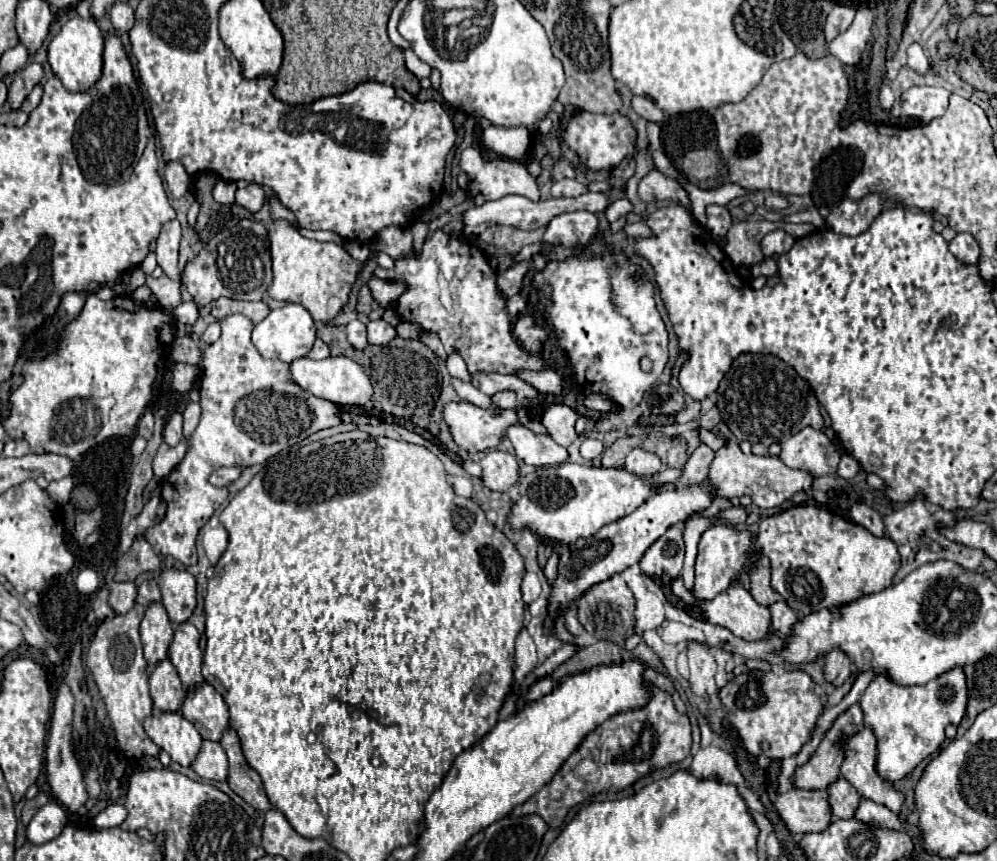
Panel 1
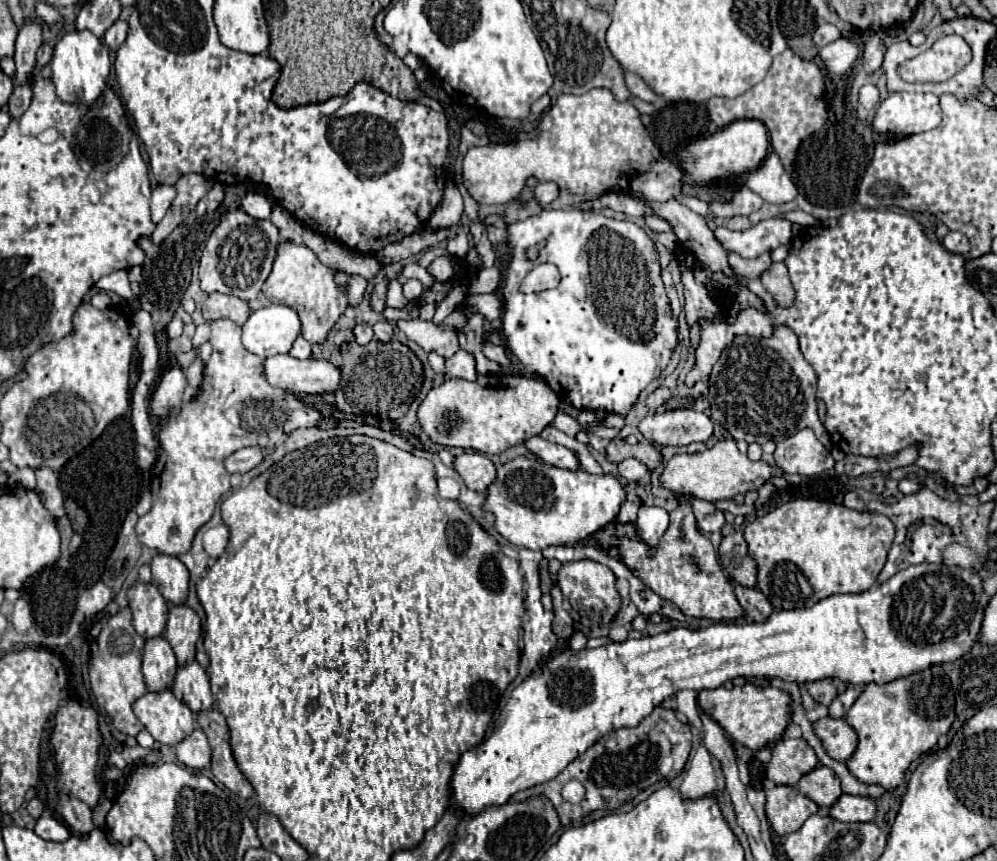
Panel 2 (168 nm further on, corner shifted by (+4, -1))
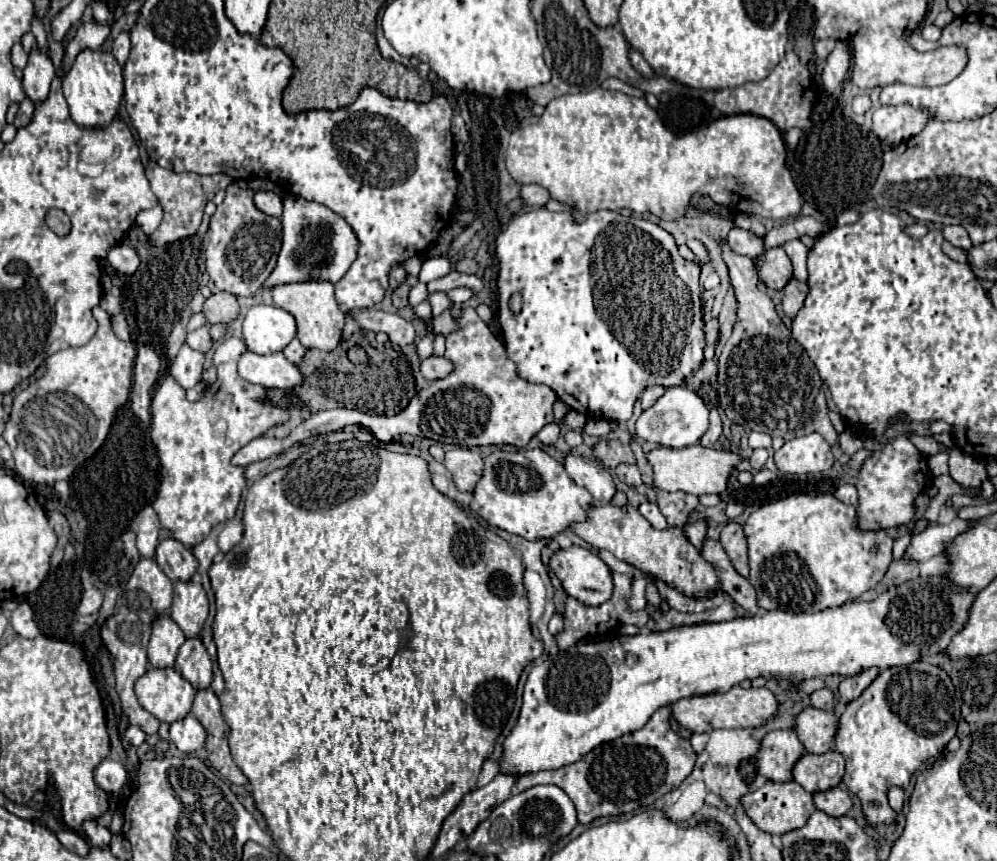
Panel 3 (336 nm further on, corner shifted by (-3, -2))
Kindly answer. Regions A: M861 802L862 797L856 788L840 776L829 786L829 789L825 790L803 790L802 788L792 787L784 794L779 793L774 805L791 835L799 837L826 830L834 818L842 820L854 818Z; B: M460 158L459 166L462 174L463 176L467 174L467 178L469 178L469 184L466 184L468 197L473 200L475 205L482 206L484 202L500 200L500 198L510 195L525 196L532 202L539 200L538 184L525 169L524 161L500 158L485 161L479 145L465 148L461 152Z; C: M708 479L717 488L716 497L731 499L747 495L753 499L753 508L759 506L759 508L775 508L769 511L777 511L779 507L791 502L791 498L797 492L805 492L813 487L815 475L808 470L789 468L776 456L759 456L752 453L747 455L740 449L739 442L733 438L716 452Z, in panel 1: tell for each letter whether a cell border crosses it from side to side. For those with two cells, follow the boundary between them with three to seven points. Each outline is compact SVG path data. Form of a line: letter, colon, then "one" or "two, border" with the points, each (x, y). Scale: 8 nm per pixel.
A: two, border (828, 789), (828, 802), (831, 813), (835, 817)
B: one
C: one

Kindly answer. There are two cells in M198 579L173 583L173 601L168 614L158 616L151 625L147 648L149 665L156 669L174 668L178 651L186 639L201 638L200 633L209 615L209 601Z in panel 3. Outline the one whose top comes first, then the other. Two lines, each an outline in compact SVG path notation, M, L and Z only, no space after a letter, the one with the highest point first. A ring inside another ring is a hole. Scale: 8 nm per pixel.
M198 579L173 583L173 601L168 614L187 639L201 638L202 627L209 615L209 601L204 591Z
M169 614L158 616L151 625L151 636L147 648L150 667L174 668L178 651L186 639Z

